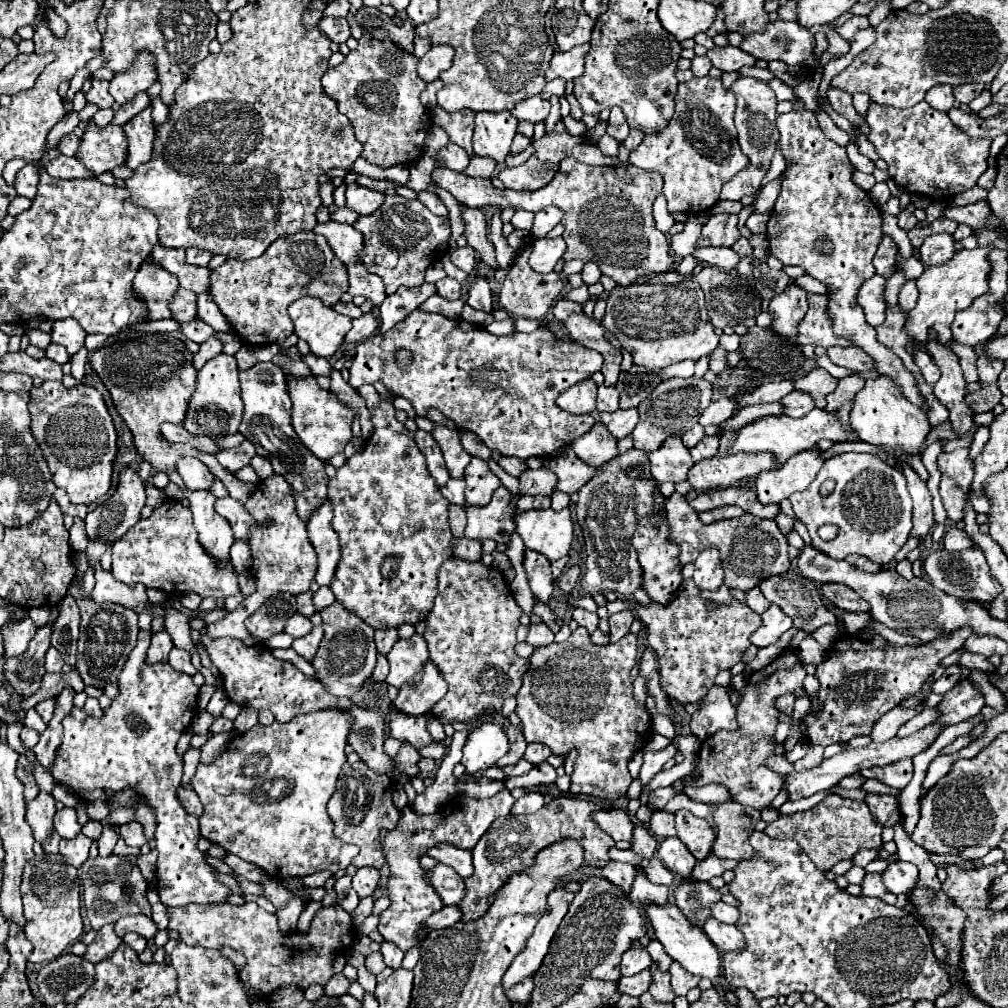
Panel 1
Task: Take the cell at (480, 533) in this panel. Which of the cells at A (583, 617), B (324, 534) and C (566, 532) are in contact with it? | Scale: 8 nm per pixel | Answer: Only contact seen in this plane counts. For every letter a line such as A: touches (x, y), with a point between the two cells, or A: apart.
A: apart
B: apart
C: touches (514, 521)

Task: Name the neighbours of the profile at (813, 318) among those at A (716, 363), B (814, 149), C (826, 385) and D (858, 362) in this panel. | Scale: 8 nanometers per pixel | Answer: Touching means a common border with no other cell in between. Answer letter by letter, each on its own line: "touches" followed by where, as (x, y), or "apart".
A: apart
B: touches (830, 324)
C: apart
D: touches (838, 345)

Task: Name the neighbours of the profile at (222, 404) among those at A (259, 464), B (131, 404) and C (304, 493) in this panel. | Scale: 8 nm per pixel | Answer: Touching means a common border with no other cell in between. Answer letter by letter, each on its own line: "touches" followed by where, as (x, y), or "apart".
A: apart
B: touches (191, 397)
C: touches (241, 400)

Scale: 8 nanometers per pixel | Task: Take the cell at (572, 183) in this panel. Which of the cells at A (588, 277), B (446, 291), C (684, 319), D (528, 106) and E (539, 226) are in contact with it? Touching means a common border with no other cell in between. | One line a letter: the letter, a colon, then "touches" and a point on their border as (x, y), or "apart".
A: touches (597, 265)
B: apart
C: touches (631, 284)
D: apart
E: touches (553, 206)

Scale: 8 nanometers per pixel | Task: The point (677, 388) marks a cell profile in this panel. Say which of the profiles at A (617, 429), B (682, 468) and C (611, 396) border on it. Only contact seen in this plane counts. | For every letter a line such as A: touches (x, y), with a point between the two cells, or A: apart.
A: touches (637, 421)
B: touches (663, 441)
C: apart

